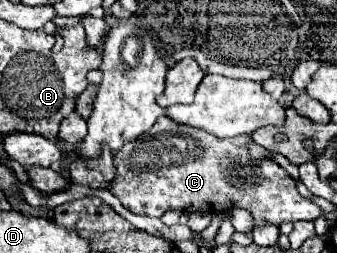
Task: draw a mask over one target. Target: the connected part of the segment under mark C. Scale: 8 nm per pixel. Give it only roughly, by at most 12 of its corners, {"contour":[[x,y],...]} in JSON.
{"contour":[[161,116],[115,154],[133,214],[247,208],[253,226],[321,210],[249,136]]}

